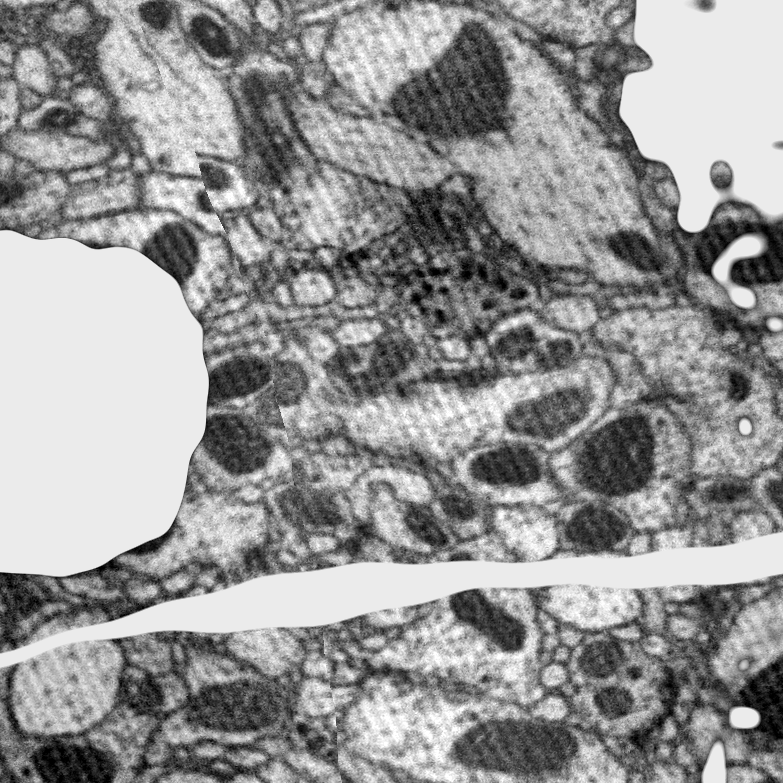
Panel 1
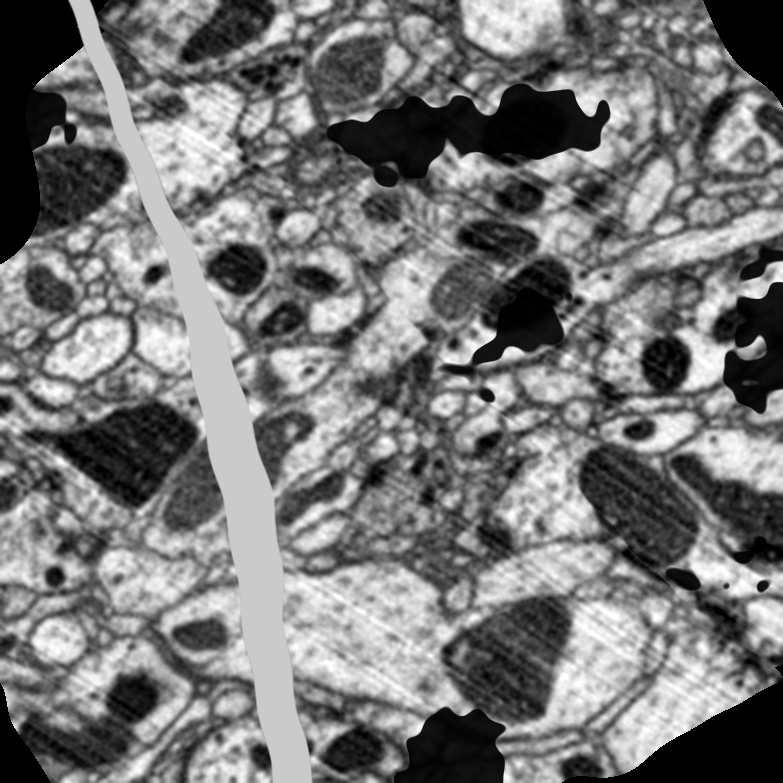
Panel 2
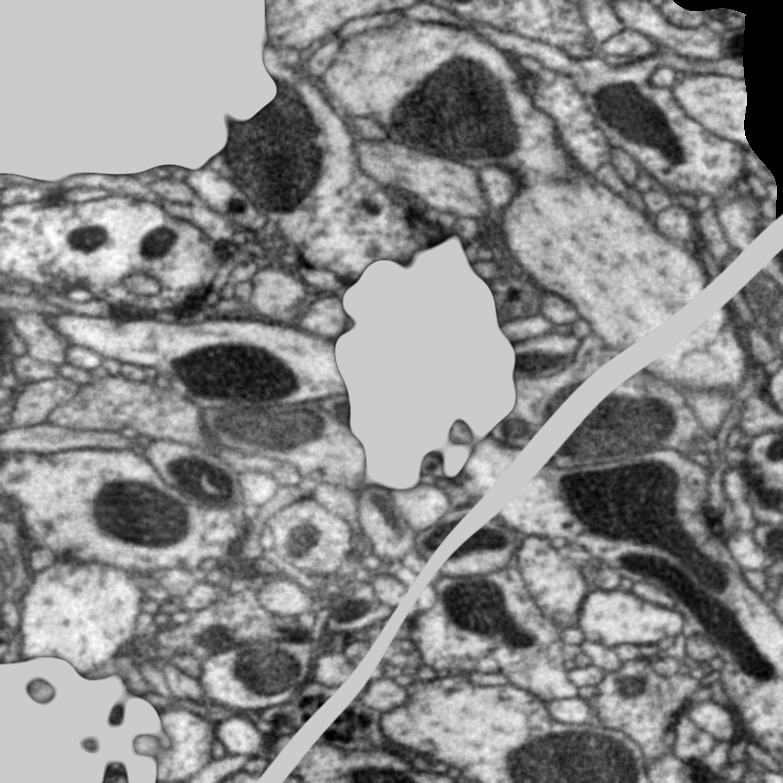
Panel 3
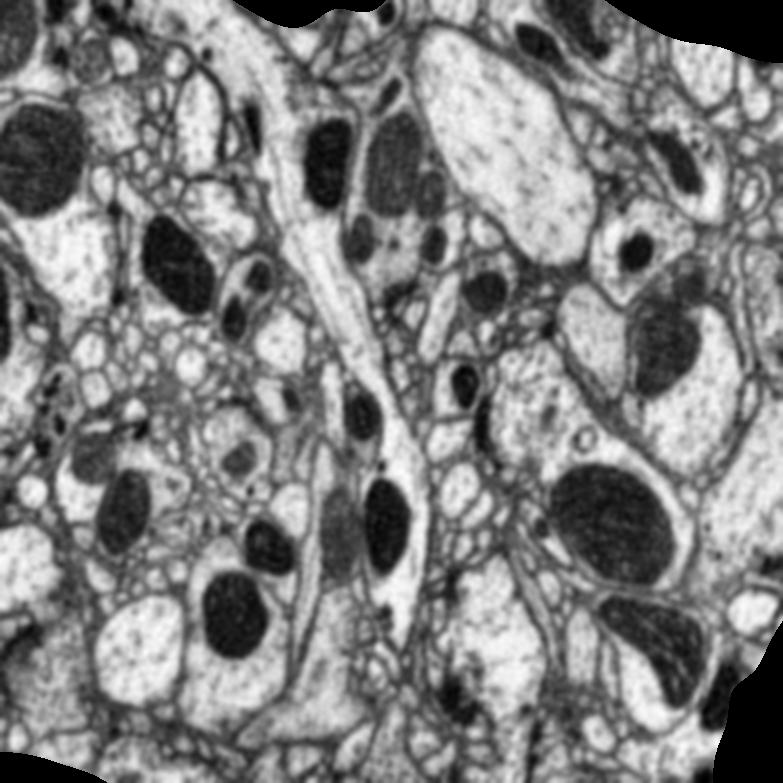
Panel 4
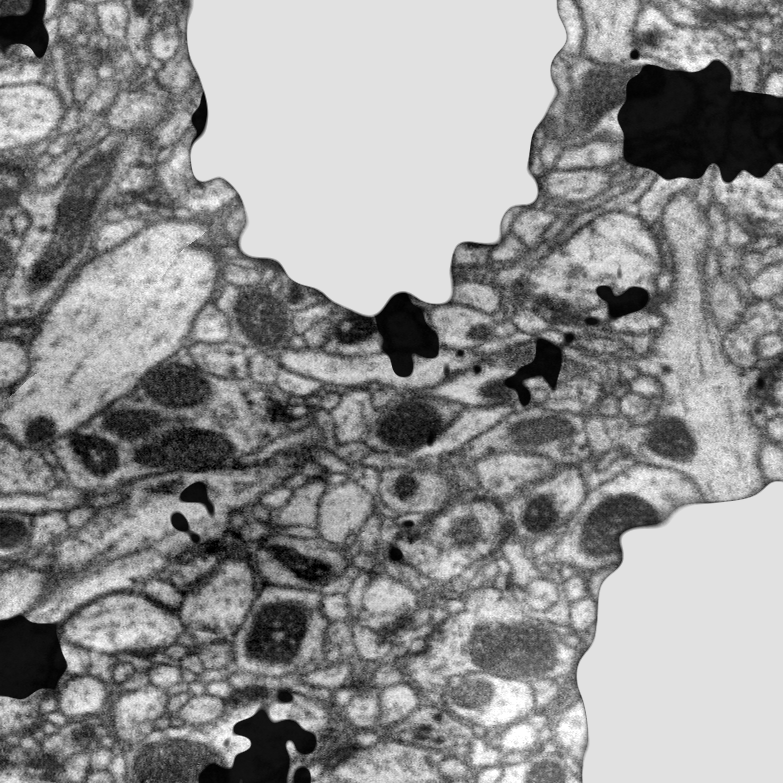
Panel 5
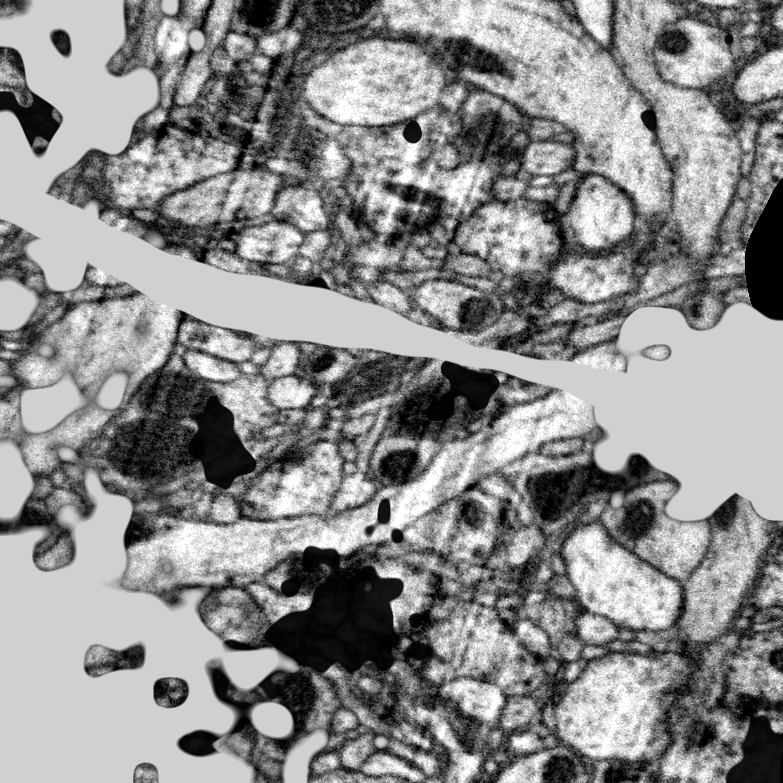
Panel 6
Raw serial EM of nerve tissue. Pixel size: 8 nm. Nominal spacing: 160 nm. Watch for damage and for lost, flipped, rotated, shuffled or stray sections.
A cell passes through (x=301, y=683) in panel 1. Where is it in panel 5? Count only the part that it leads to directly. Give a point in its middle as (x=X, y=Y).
(x=397, y=701)

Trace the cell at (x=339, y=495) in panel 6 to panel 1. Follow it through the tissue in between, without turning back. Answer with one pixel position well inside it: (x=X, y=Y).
(x=397, y=482)

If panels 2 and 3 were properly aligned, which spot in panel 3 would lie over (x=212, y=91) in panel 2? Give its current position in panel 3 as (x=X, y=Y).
(x=386, y=737)

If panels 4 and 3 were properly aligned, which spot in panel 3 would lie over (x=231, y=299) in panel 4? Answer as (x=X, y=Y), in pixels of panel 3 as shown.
(x=470, y=567)

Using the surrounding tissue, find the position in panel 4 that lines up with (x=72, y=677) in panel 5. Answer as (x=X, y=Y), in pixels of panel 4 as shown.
(x=151, y=52)

